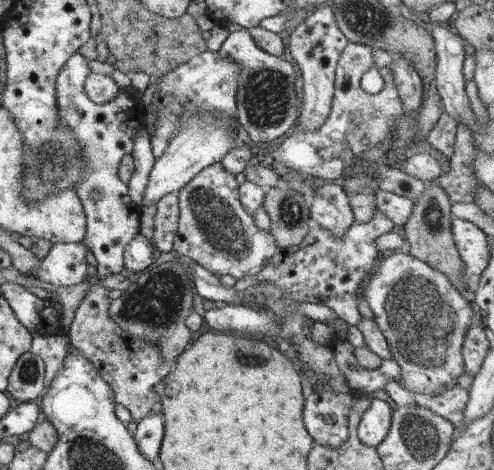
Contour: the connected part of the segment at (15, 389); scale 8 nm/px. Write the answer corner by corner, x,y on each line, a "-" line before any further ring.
31,351
25,352
11,370
7,394
19,403
36,401
44,388
46,366
42,358

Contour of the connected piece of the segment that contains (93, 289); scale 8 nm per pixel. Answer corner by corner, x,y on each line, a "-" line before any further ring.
98,284
90,285
82,299
71,324
68,336
69,342
85,356
100,373
100,376
110,385
115,402
130,411
132,420
140,422
153,412
162,413
161,398
154,388
169,376
176,360
163,359
158,345
130,336
120,329
109,317
108,297
110,290

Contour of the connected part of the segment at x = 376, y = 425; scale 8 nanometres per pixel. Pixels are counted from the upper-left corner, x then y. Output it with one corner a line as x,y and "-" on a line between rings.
383,394
370,396
370,400
369,407
363,412
357,426
357,435
362,444
376,449
391,427
393,409

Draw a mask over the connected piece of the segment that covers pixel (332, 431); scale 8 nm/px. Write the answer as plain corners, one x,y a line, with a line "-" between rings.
320,390
305,399
303,421
314,444
335,449
348,440
353,396
354,394

